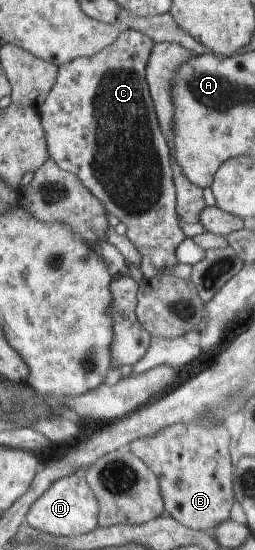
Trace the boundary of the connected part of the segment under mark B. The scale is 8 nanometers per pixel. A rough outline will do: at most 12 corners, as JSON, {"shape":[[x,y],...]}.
{"shape":[[175,423],[132,440],[164,512],[212,532],[236,515],[229,432]]}

